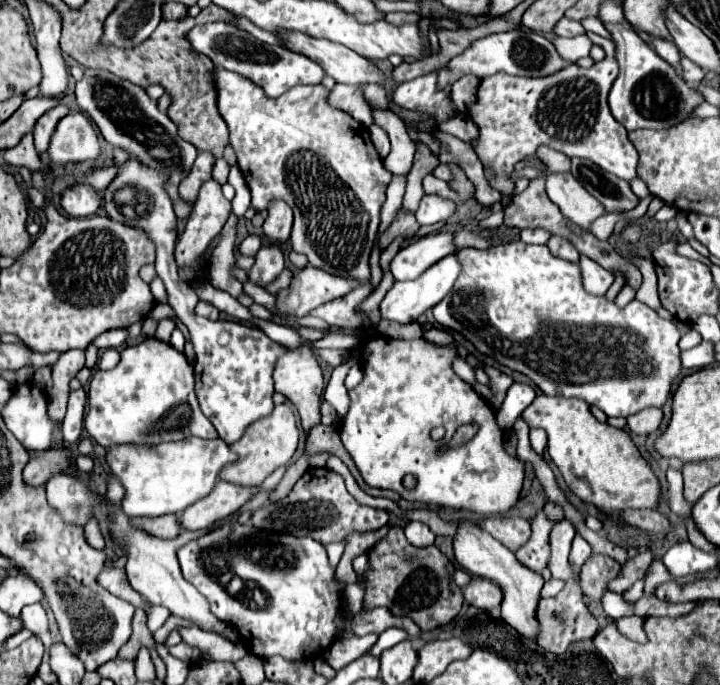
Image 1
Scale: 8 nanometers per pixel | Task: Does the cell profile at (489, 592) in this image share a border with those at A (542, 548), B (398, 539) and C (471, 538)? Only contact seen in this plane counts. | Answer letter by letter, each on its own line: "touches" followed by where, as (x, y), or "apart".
A: apart
B: touches (461, 596)
C: touches (494, 583)

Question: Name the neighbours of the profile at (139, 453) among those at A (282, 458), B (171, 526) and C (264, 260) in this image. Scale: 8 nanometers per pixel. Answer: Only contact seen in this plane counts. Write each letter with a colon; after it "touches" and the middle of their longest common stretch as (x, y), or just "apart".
A: touches (231, 463)
B: touches (154, 516)
C: apart

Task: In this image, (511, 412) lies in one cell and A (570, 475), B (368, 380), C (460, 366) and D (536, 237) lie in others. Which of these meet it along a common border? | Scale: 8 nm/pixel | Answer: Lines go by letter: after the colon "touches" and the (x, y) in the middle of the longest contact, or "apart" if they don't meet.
A: touches (528, 405)
B: touches (498, 423)
C: apart
D: apart

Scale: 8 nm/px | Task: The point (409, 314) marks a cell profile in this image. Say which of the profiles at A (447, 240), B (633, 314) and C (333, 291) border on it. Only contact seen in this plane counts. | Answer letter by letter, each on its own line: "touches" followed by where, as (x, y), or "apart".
A: touches (425, 269)
B: touches (454, 282)
C: apart

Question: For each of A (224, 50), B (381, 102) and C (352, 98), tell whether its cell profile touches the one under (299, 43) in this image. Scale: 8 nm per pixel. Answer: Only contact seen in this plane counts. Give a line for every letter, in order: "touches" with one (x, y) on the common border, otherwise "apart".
A: touches (308, 57)
B: touches (371, 84)
C: touches (348, 84)

